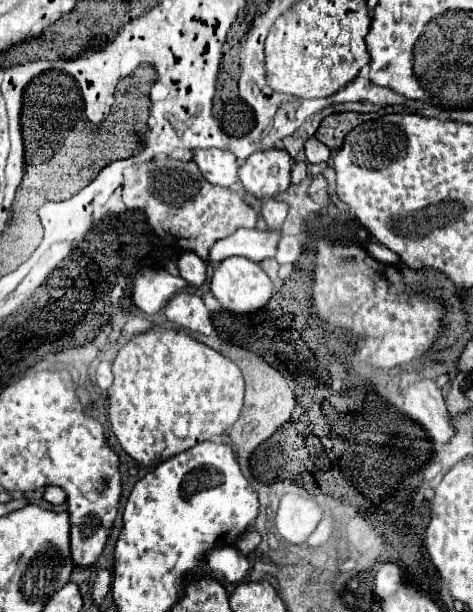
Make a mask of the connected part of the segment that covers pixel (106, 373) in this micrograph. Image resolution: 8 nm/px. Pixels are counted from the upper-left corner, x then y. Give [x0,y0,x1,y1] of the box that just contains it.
[95,362,113,392]

